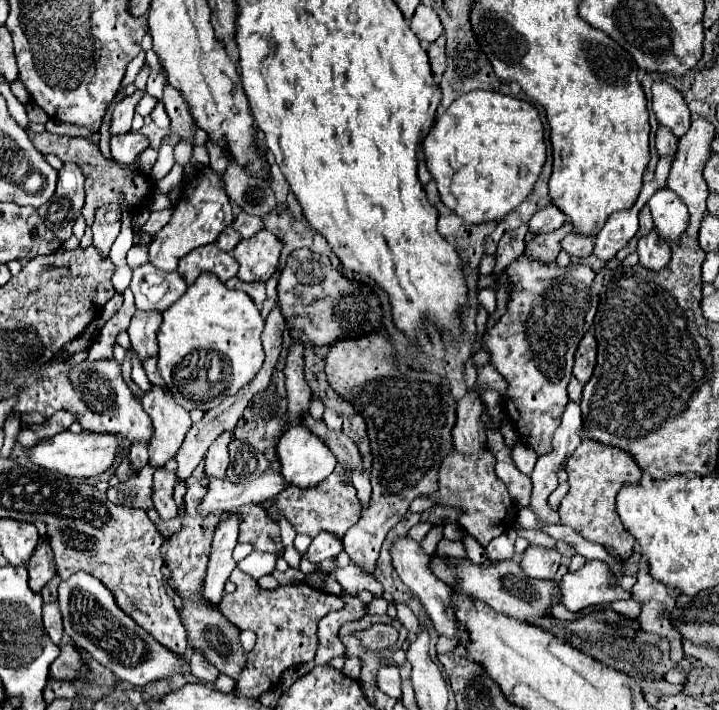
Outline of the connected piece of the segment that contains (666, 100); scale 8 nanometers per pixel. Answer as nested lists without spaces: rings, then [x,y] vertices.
[[[657,79],[651,87],[653,111],[657,121],[673,131],[675,137],[683,137],[691,125],[691,113],[683,95],[667,81]]]

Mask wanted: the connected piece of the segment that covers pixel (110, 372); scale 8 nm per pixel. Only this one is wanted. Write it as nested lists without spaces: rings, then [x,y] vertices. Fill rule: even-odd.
[[[63,351],[53,357],[31,381],[19,391],[19,399],[13,405],[13,411],[23,413],[41,413],[45,419],[51,419],[55,411],[65,409],[69,411],[77,423],[85,431],[95,433],[113,433],[121,435],[123,439],[135,443],[147,443],[151,439],[153,427],[149,415],[143,411],[141,401],[133,395],[127,383],[121,377],[121,367],[115,359],[97,359],[97,361],[81,361],[75,367],[69,363],[71,353]]]

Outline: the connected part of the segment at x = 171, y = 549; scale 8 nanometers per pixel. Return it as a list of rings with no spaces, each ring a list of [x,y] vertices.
[[[189,483],[187,485],[187,493],[185,493],[185,517],[183,517],[183,529],[177,531],[173,535],[173,539],[167,539],[161,547],[161,553],[165,557],[165,565],[171,569],[171,577],[169,577],[169,585],[175,587],[177,595],[181,597],[181,619],[189,637],[189,643],[195,651],[203,653],[205,659],[215,665],[221,673],[229,675],[229,677],[239,677],[239,673],[243,671],[243,665],[247,663],[247,655],[239,643],[239,629],[235,625],[231,625],[223,613],[209,605],[203,597],[201,597],[201,589],[203,589],[203,577],[205,577],[205,569],[207,569],[207,561],[209,561],[209,551],[211,551],[211,537],[215,533],[215,525],[219,525],[219,515],[209,513],[209,515],[201,515],[199,513],[199,501],[203,501],[207,493],[207,487],[203,483]]]

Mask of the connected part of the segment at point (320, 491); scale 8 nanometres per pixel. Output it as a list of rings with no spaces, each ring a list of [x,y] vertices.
[[[333,473],[331,477],[327,477],[325,481],[321,481],[311,489],[303,489],[303,497],[287,497],[287,507],[267,509],[267,517],[273,517],[273,521],[279,521],[279,515],[283,515],[297,533],[309,537],[315,537],[321,531],[329,531],[343,537],[347,529],[357,523],[359,513],[361,513],[361,503],[357,499],[355,487],[345,485],[339,473]]]

